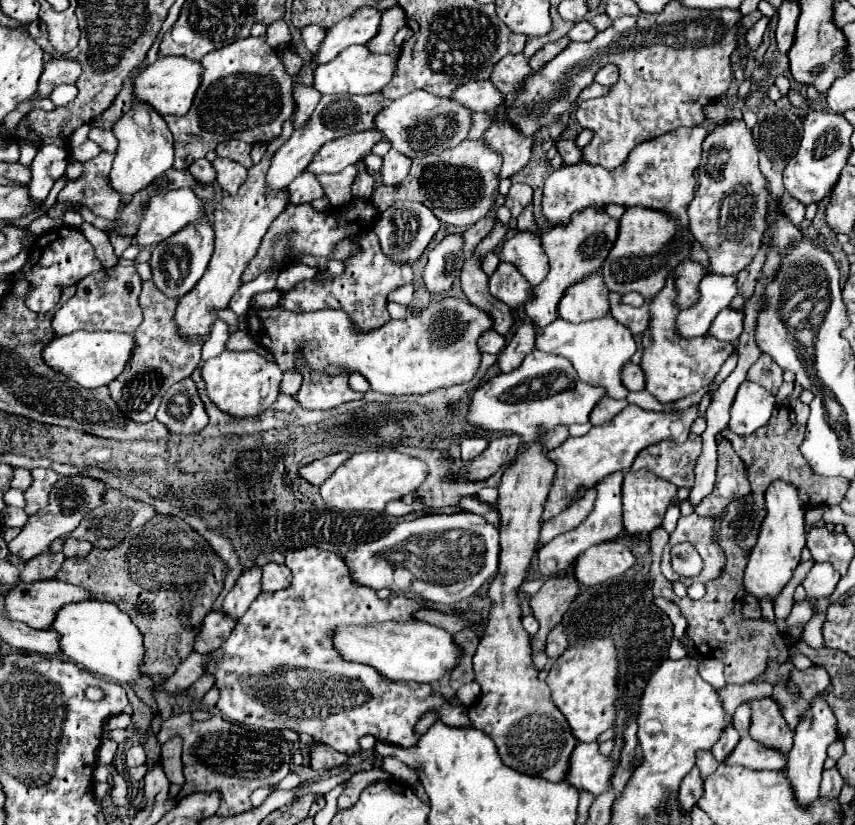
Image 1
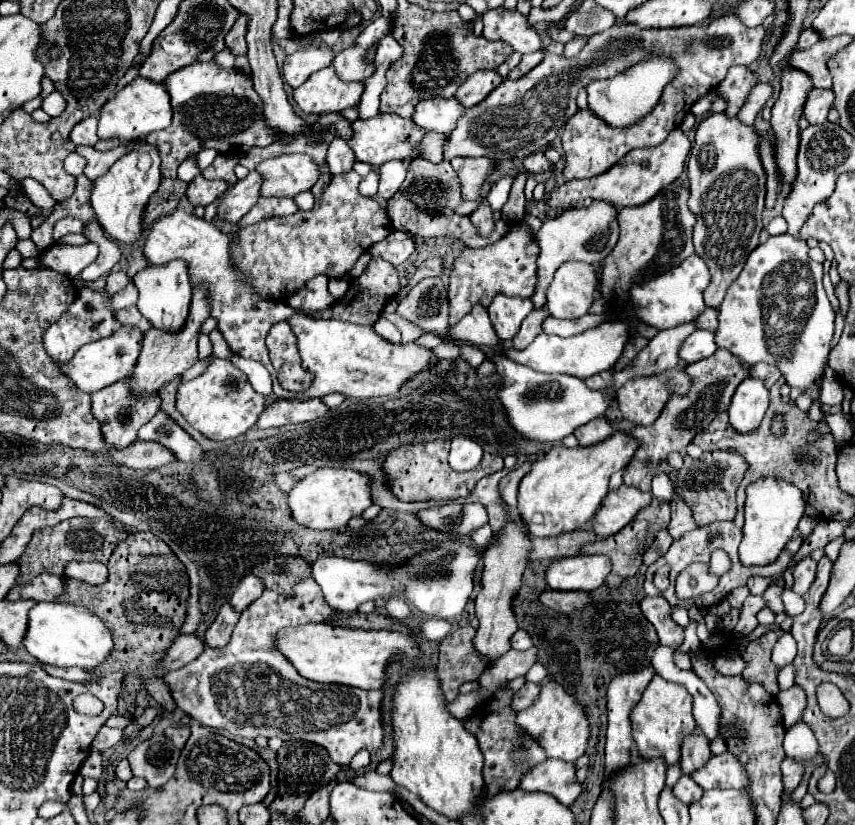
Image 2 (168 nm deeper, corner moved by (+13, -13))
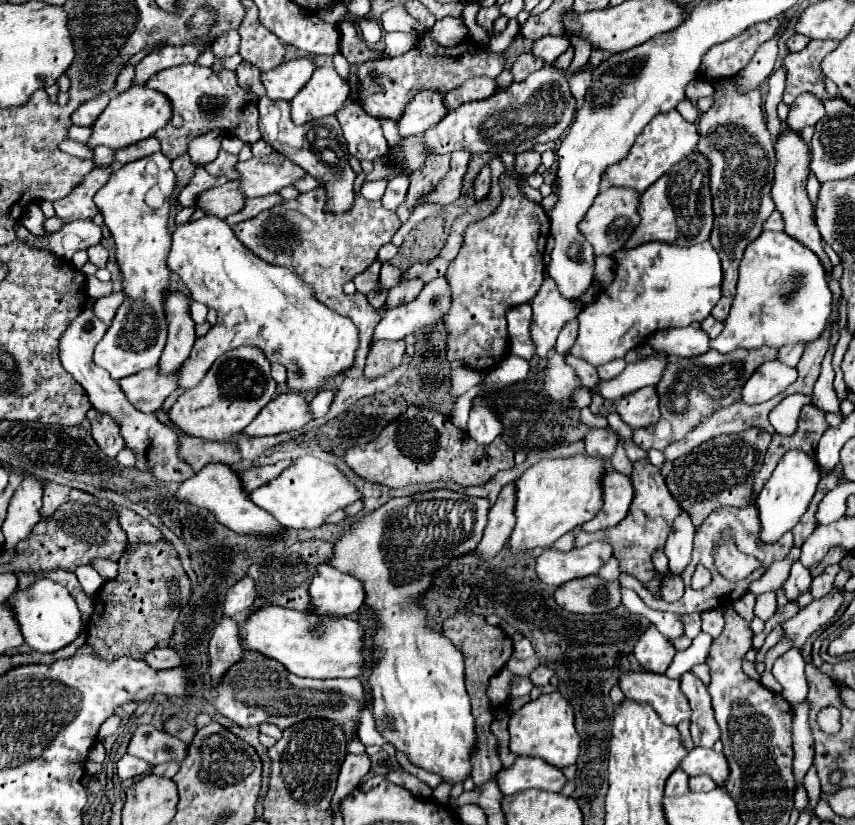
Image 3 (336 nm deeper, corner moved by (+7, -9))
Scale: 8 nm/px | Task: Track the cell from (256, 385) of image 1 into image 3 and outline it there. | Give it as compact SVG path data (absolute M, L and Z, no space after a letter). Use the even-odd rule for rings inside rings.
M236 347L222 353L206 377L190 391L184 391L168 411L168 419L190 437L208 441L226 441L238 433L262 411L276 395L276 381L270 375L270 363L260 347Z

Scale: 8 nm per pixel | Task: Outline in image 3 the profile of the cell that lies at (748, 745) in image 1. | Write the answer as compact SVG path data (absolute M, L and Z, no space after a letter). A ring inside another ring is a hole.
M694 747L680 767L692 777L692 775L710 775L716 785L722 785L728 777L728 763L722 753L716 753L714 749L704 749L704 747Z

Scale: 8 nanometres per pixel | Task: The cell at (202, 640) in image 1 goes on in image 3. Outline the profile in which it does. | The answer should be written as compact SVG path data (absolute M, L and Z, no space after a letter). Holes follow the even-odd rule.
M156 647L152 651L148 651L144 655L144 661L152 667L152 669L172 669L172 667L178 667L182 663L182 657L170 649L170 647Z

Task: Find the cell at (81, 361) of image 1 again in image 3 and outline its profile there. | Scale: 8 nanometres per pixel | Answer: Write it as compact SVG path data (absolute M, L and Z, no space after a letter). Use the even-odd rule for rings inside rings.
M158 151L116 169L94 197L100 213L104 215L104 225L110 229L116 243L116 259L122 271L122 293L126 295L106 335L94 349L94 363L106 369L116 381L142 369L156 367L166 345L168 319L164 305L172 275L166 263L172 243L168 215L174 187L176 179L172 161Z

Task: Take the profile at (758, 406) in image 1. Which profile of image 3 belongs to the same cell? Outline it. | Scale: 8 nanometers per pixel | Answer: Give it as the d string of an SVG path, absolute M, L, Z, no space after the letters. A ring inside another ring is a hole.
M766 361L756 369L756 373L746 381L742 389L744 403L764 403L786 391L798 377L796 367L788 367L782 361Z

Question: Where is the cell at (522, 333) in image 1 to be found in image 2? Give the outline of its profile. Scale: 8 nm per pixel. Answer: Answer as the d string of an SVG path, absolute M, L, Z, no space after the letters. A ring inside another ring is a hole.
M546 309L532 311L532 313L522 321L518 335L514 335L512 347L514 347L514 349L526 349L526 347L534 341L534 337L542 331L540 325L542 325L542 319L544 319L544 317L548 317L548 311L546 311Z

